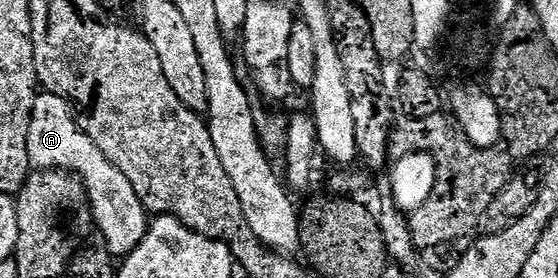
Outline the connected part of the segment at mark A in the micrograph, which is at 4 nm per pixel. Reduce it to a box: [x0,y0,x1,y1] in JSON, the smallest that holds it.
[23,91,147,255]

